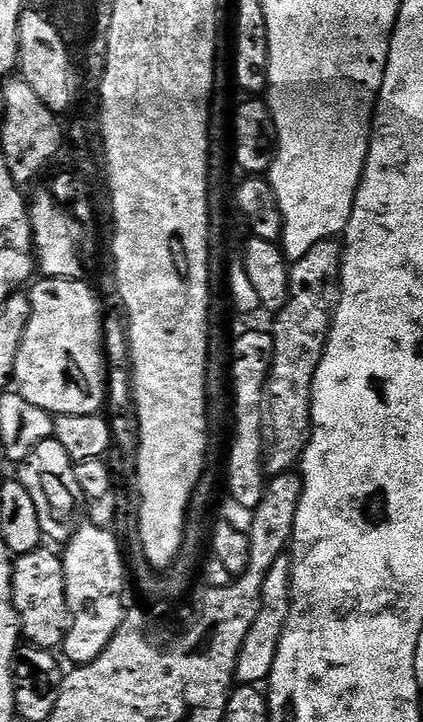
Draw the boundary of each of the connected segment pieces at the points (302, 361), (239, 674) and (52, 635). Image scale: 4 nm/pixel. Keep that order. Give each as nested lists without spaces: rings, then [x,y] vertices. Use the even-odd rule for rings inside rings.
[[[323,240],[306,254],[306,258],[295,261],[290,268],[290,294],[286,306],[275,313],[276,320],[270,325],[274,354],[268,370],[266,385],[266,436],[270,443],[266,448],[266,472],[269,477],[293,471],[304,458],[304,451],[312,437],[312,383],[314,374],[322,362],[328,331],[332,328],[332,317],[340,303],[340,265],[342,248],[336,240]]]
[[[285,554],[278,558],[278,562],[274,562],[274,566],[270,566],[270,574],[266,574],[266,582],[262,582],[262,602],[258,610],[258,618],[254,626],[250,626],[250,634],[246,634],[246,642],[242,642],[242,650],[238,650],[236,680],[241,685],[263,685],[274,670],[274,658],[278,658],[278,646],[286,630],[291,605],[292,557]]]
[[[41,546],[30,554],[15,557],[12,589],[14,590],[12,601],[20,619],[23,639],[33,648],[59,649],[68,633],[70,619],[61,553],[51,552],[48,546]]]

